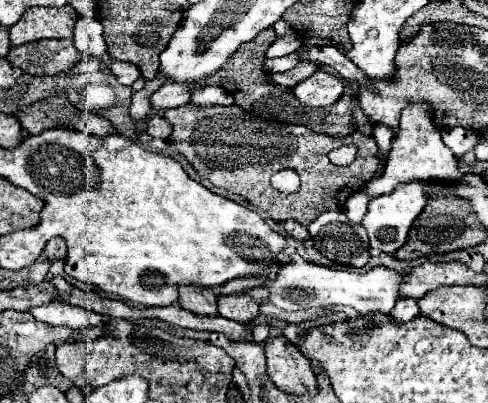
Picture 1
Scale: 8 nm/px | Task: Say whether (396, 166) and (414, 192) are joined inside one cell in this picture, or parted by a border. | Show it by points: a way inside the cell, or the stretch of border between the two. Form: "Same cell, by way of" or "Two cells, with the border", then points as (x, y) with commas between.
Two cells, with the border (362, 223), (369, 201), (374, 196), (386, 195), (410, 182), (421, 181)

